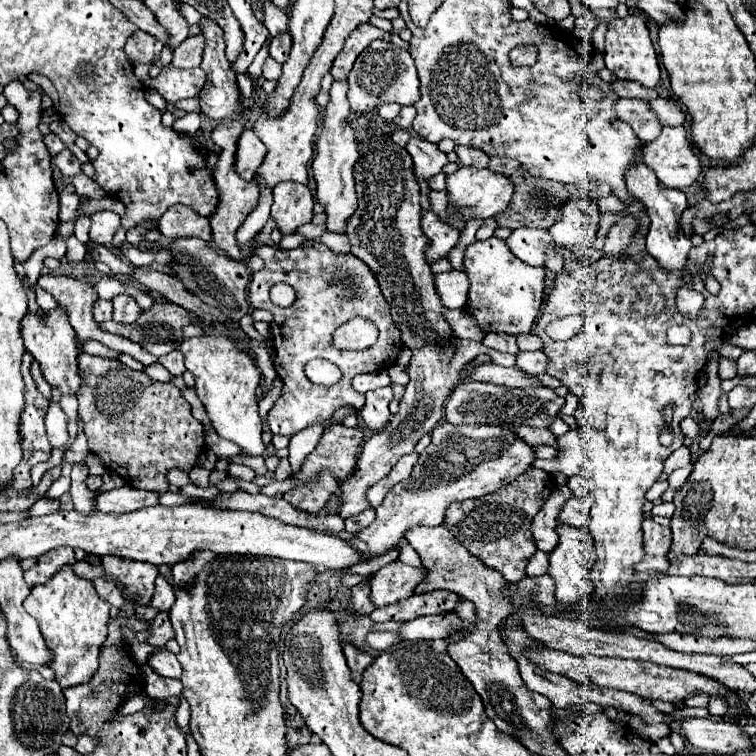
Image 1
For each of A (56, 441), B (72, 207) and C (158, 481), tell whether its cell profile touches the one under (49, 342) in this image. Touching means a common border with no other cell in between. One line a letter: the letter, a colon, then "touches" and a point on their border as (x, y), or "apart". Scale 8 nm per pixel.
A: touches (58, 388)
B: apart
C: touches (78, 375)

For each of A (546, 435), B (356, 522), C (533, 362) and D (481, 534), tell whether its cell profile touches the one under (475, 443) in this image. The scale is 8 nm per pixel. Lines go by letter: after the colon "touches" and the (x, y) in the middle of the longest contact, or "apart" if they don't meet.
A: touches (523, 438)
B: touches (371, 523)
C: apart
D: touches (483, 495)

